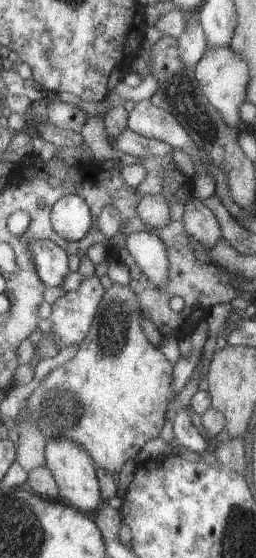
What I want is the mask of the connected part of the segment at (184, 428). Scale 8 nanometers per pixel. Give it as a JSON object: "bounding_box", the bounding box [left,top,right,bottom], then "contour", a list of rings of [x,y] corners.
{"bounding_box":[170,405,208,455],"contour":[[[189,405],[175,412],[175,417],[172,419],[173,424],[171,424],[173,442],[170,444],[173,455],[178,455],[181,448],[187,452],[196,452],[198,455],[208,449],[205,440],[199,436],[199,432],[192,424],[191,414],[192,410]]]}

